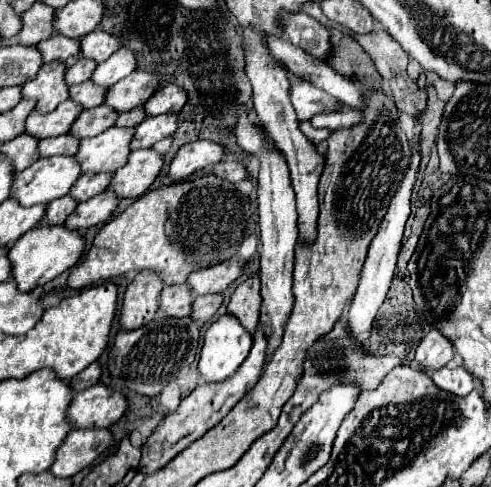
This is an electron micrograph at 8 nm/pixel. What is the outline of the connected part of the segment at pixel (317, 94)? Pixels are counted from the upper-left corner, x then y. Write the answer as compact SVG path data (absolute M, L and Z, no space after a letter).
M296 83L292 85L292 103L302 121L310 121L318 113L332 113L342 111L342 103L328 93L322 93L310 83Z

